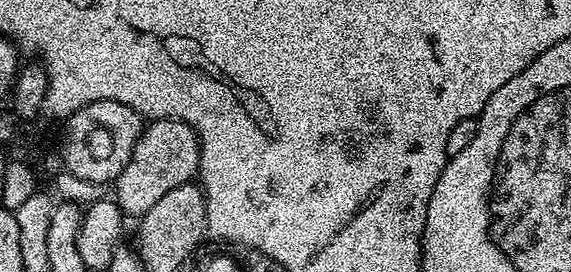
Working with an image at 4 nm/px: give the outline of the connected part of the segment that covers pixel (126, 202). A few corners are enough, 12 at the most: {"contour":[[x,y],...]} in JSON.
{"contour":[[154,120],[114,181],[139,218],[200,171],[200,138]]}

